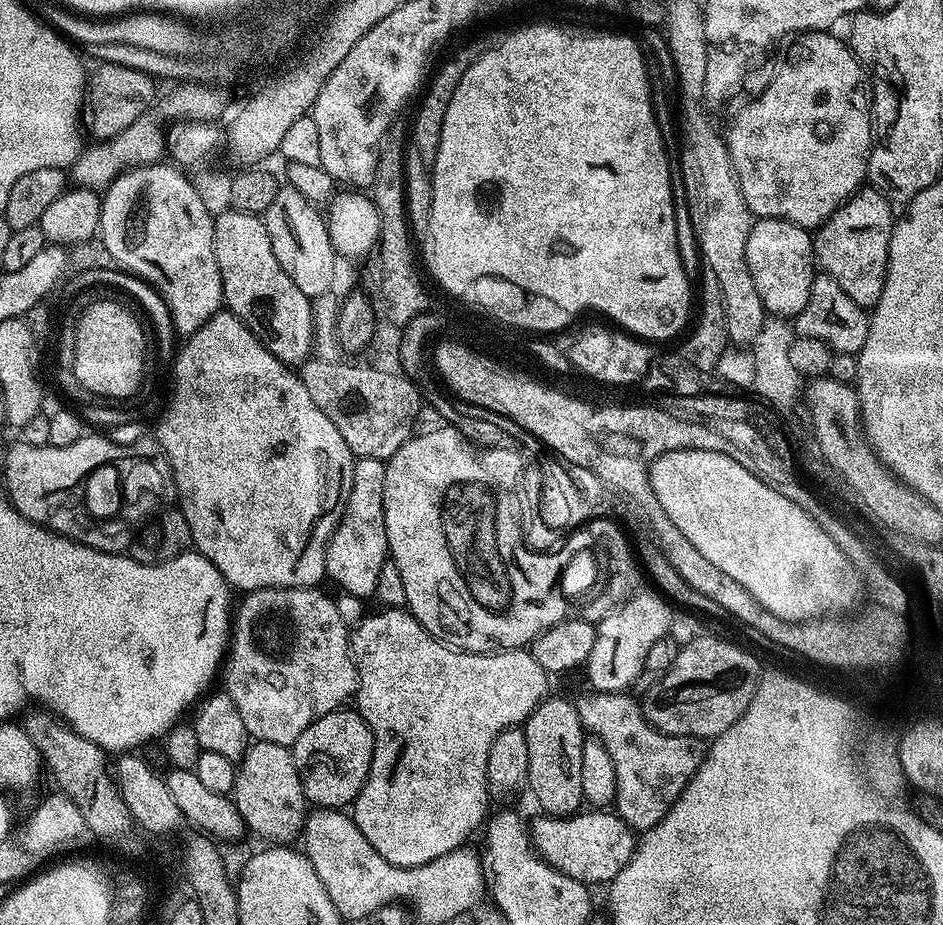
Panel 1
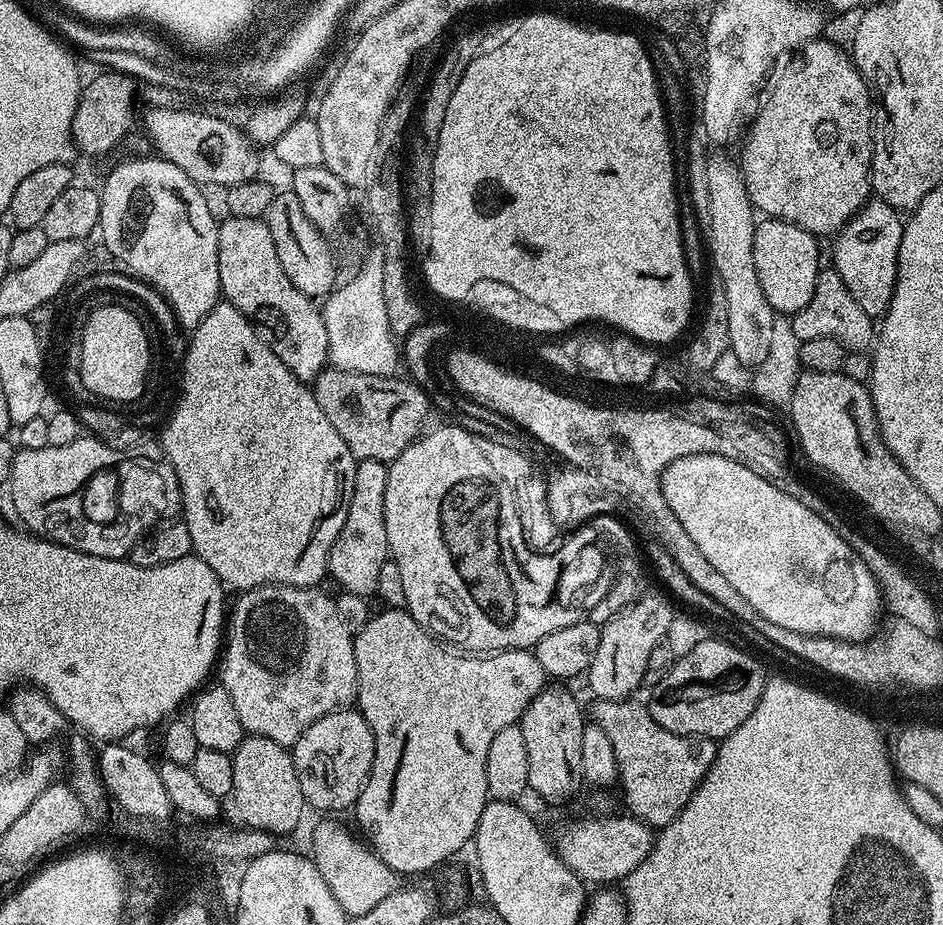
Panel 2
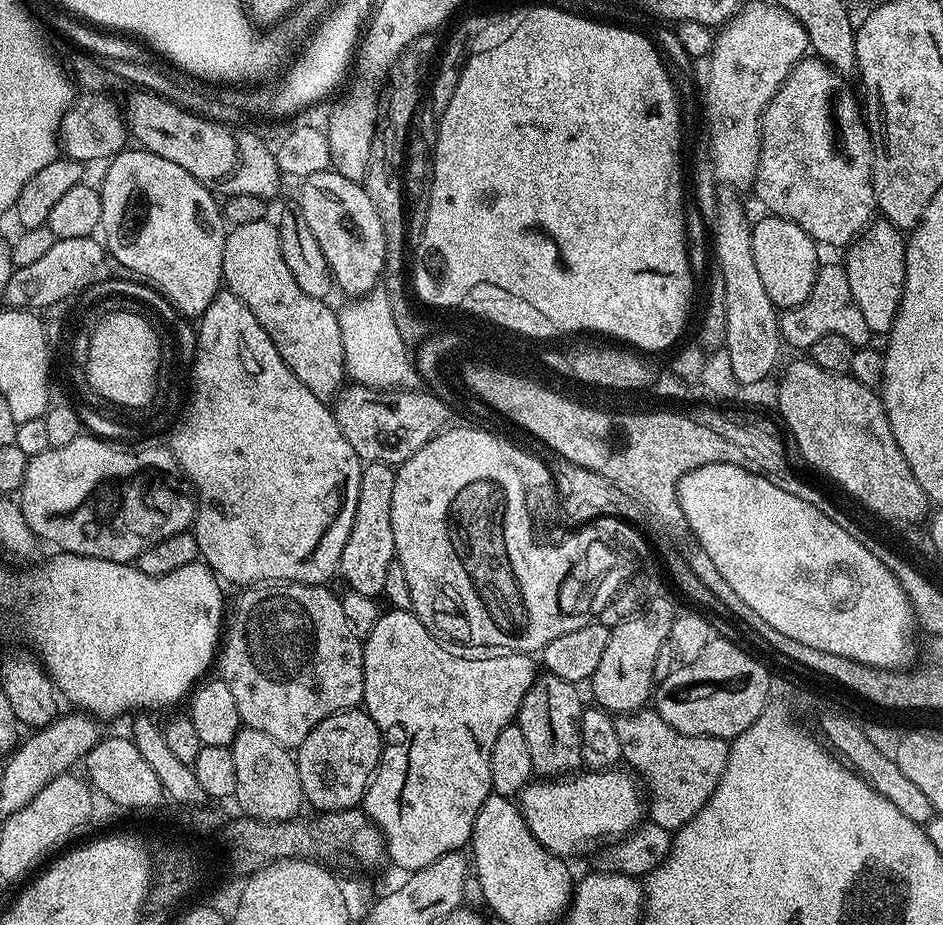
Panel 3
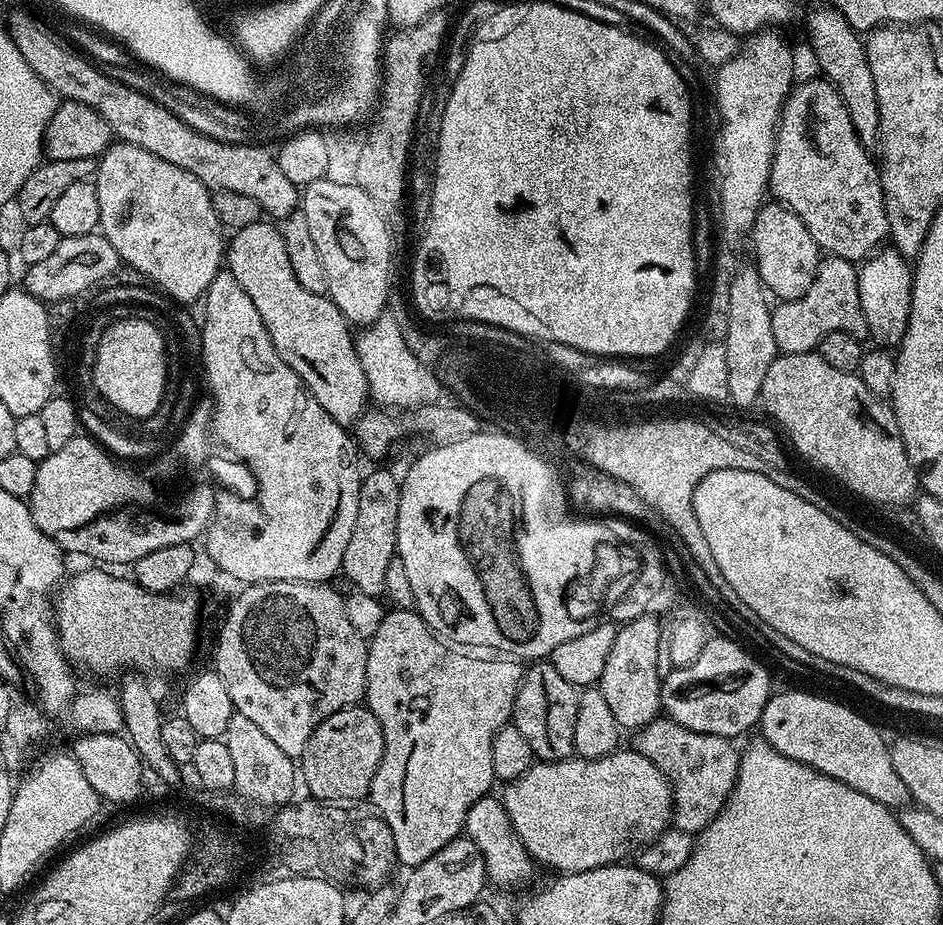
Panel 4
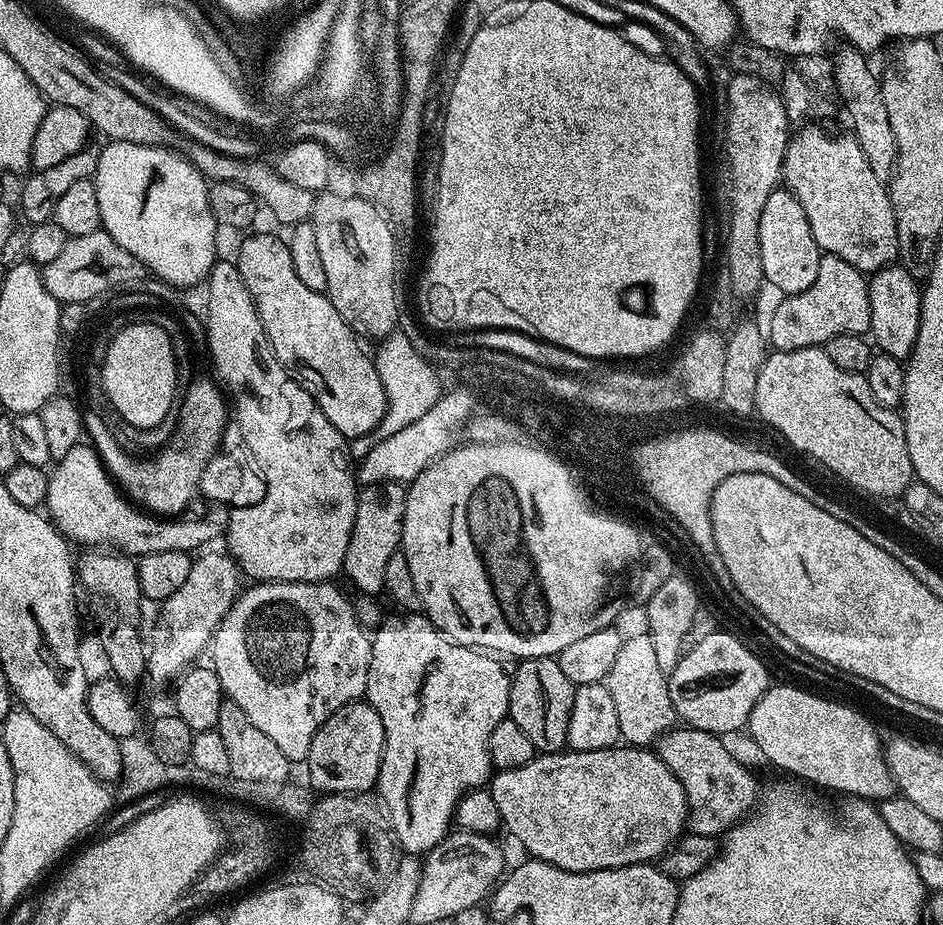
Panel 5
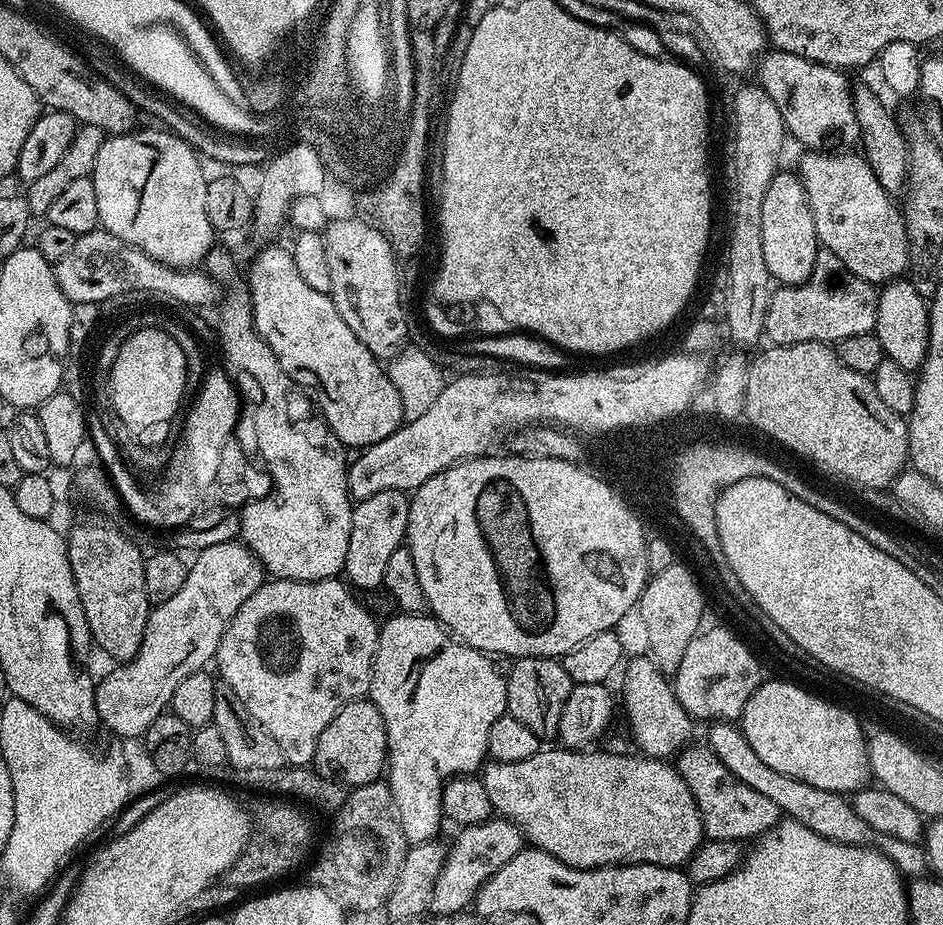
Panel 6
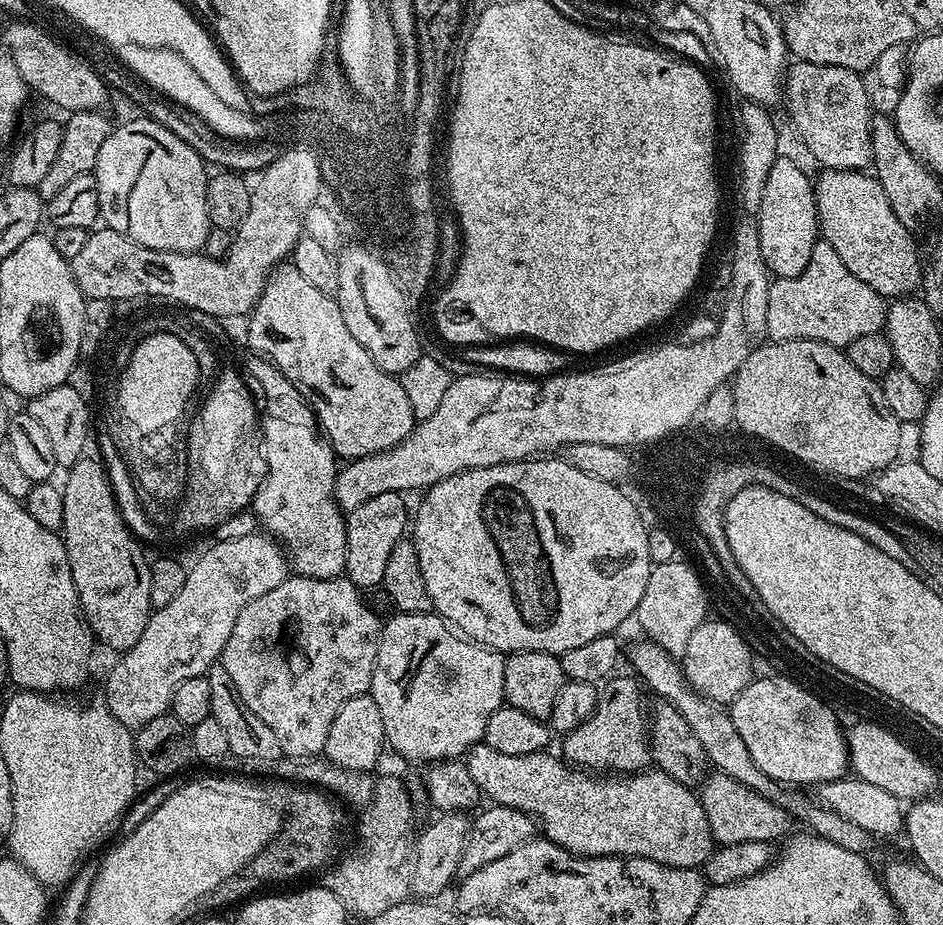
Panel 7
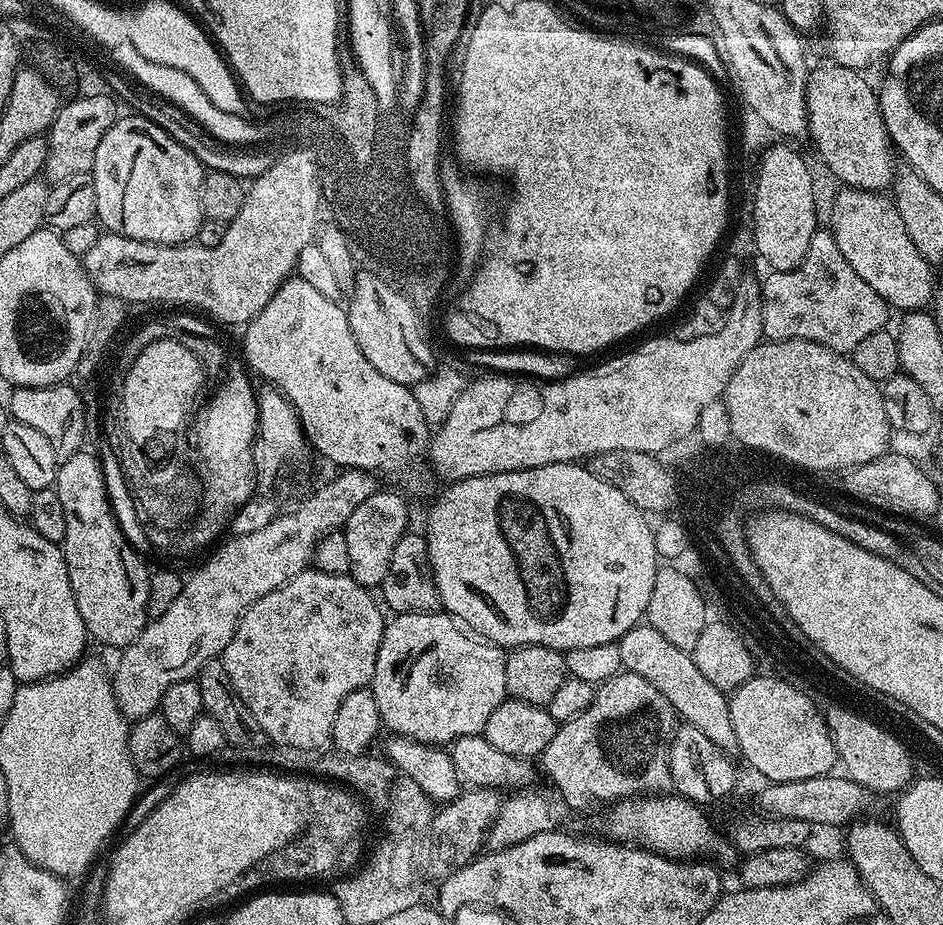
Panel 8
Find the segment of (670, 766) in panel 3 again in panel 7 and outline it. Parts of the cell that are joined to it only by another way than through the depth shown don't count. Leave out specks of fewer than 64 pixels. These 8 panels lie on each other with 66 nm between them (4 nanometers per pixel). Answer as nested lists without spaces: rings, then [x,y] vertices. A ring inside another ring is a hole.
[[[713,771],[703,781],[698,795],[706,810],[706,818],[710,822],[712,839],[717,845],[737,844],[738,842],[772,844],[777,842],[776,840],[783,841],[793,835],[794,821],[790,813],[782,810],[782,806],[762,798],[762,794],[742,786],[742,782],[734,782],[734,778],[726,774]]]

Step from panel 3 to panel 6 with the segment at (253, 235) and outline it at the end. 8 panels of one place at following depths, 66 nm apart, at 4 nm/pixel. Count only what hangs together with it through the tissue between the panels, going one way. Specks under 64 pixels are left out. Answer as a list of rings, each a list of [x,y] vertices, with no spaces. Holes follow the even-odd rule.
[[[272,244],[262,249],[252,260],[246,287],[252,295],[252,325],[256,327],[256,333],[264,339],[266,346],[270,346],[280,369],[292,379],[297,389],[311,397],[320,415],[345,449],[366,449],[398,431],[400,425],[405,423],[402,400],[390,382],[385,365],[366,346],[362,346],[354,330],[342,322],[342,314],[338,314],[331,295],[312,289],[302,279],[302,273],[298,271],[298,265],[287,247],[279,248]]]

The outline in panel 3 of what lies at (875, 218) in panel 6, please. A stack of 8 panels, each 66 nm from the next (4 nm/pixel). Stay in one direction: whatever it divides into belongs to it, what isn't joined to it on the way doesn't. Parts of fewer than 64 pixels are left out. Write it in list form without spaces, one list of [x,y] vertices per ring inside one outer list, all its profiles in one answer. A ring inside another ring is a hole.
[[[805,58],[793,66],[792,73],[784,79],[764,112],[760,161],[754,185],[754,193],[771,215],[802,226],[817,245],[829,244],[840,249],[851,244],[878,212],[872,185],[872,136],[864,125],[860,104],[848,83],[845,77],[819,58]]]

